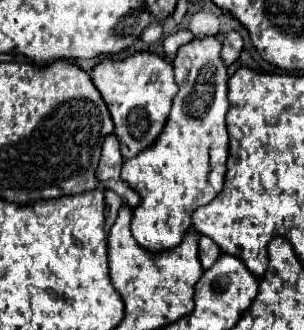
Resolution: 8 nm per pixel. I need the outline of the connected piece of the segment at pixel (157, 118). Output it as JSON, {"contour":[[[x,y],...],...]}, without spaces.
{"contour":[[[138,52],[126,60],[104,60],[94,66],[90,76],[112,116],[122,158],[134,158],[160,136],[166,124],[172,98],[178,94],[172,64],[152,52]]]}

